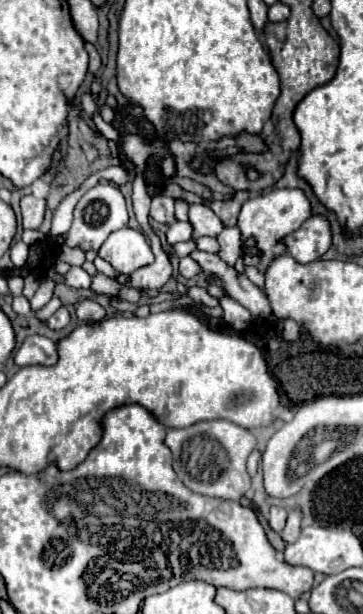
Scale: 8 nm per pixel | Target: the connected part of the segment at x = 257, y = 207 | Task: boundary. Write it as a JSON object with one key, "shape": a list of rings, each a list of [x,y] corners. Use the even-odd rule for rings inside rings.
{"shape":[[[272,190],[268,194],[260,194],[256,198],[250,198],[244,202],[240,216],[238,216],[238,228],[242,232],[242,248],[252,238],[256,240],[256,254],[244,254],[242,260],[246,266],[258,268],[262,274],[270,266],[270,262],[286,252],[286,244],[282,242],[284,236],[296,232],[304,220],[310,218],[310,202],[304,196],[302,190]]]}

